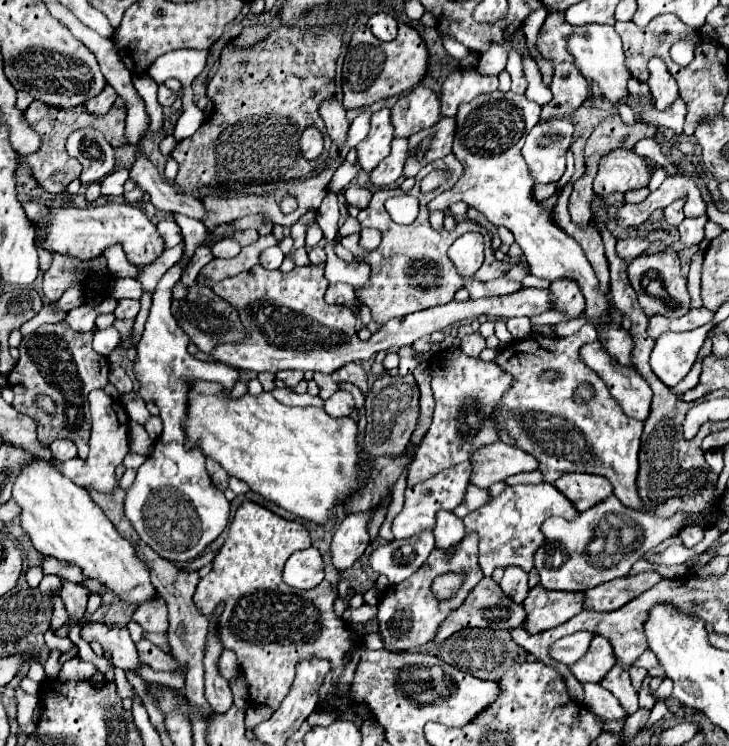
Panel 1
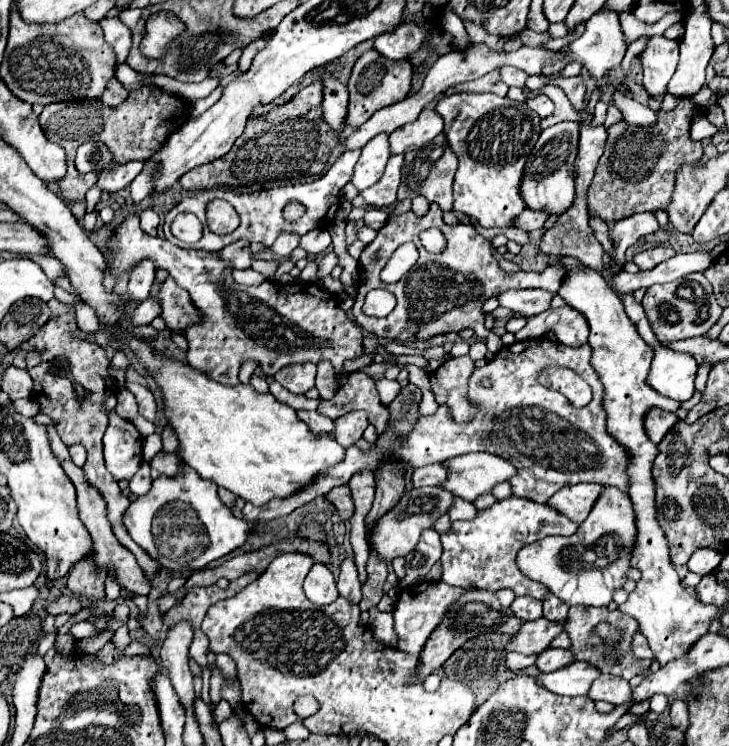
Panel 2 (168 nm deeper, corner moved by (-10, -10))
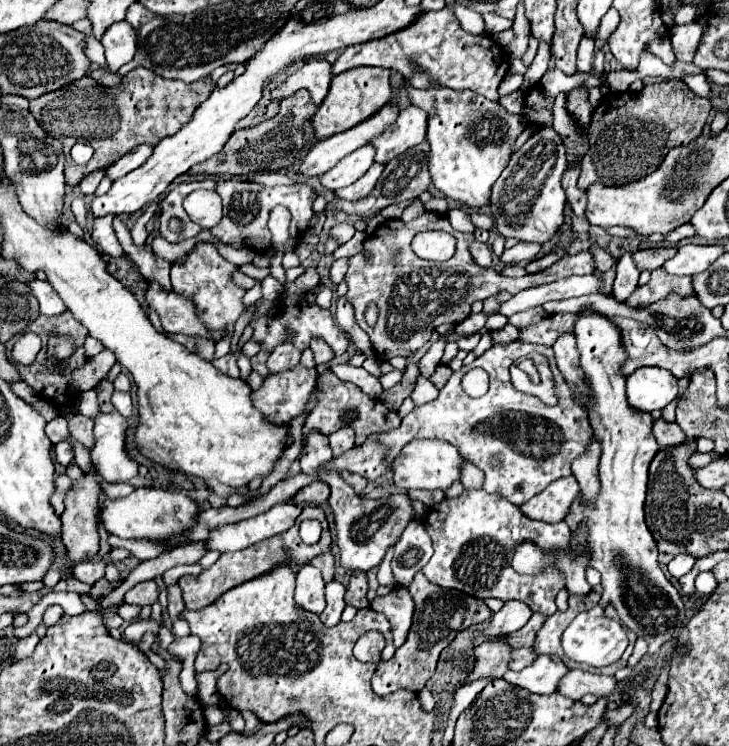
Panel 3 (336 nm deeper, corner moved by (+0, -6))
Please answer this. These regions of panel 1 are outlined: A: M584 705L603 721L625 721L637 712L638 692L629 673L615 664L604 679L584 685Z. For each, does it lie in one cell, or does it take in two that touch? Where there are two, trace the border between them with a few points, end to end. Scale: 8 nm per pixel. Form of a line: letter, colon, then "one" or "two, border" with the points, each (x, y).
A: two, border (598, 683), (615, 698), (630, 714)

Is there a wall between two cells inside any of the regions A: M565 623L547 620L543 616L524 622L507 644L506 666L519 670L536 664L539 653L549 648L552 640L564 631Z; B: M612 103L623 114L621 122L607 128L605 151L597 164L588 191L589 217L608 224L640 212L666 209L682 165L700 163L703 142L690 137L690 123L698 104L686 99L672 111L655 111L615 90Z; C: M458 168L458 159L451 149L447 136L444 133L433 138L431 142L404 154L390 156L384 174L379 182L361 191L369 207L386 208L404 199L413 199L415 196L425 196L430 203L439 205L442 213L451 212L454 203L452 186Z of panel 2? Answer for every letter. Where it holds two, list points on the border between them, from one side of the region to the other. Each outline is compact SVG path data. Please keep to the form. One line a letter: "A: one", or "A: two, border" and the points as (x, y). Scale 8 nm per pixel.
A: two, border (508, 651), (514, 650), (523, 654), (537, 655)
B: two, border (657, 111), (657, 122), (653, 125), (639, 126), (624, 121)
C: two, border (404, 155), (401, 167), (401, 180), (396, 192), (398, 200)

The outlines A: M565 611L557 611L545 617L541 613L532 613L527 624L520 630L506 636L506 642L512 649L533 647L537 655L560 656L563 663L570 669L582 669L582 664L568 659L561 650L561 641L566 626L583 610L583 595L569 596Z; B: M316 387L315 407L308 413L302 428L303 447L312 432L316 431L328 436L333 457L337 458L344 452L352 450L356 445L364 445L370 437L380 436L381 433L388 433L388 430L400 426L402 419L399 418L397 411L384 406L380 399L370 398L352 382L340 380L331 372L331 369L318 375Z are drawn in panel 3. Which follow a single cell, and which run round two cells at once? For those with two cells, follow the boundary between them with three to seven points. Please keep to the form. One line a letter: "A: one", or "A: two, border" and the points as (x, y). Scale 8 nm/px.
A: two, border (546, 617), (536, 632), (532, 646)
B: two, border (328, 437), (331, 433), (347, 425), (355, 435), (356, 444)

